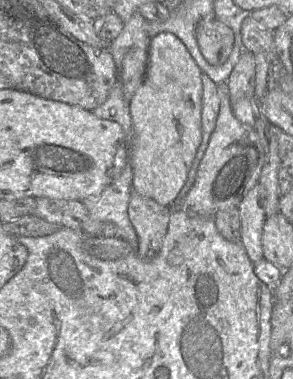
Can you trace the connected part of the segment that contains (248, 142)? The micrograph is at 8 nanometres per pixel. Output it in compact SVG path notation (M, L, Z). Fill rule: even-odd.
M227 81L217 84L219 114L196 178L182 202L190 213L214 218L221 210L238 207L246 194L259 182L265 161L264 150L254 128L239 122L230 103Z

